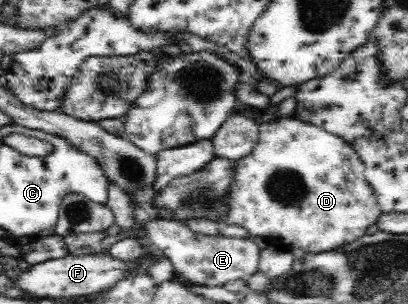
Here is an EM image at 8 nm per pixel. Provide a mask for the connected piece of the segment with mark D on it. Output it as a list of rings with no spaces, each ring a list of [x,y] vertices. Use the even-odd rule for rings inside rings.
[[[286,117],[283,119],[263,122],[259,125],[259,140],[256,147],[253,149],[249,156],[237,159],[234,165],[234,173],[232,178],[234,181],[227,187],[227,192],[221,197],[221,200],[226,203],[223,207],[225,214],[215,219],[216,224],[224,223],[224,225],[232,225],[242,227],[250,237],[263,237],[267,240],[269,245],[277,246],[285,249],[286,251],[291,248],[300,248],[304,252],[320,253],[326,250],[336,249],[338,246],[356,241],[358,237],[366,234],[366,229],[370,225],[376,224],[378,217],[381,214],[380,208],[377,206],[374,194],[370,186],[366,184],[364,178],[364,166],[362,162],[355,155],[353,147],[348,145],[345,141],[330,135],[320,129],[315,129],[311,125],[306,125],[297,119],[290,119]]]

